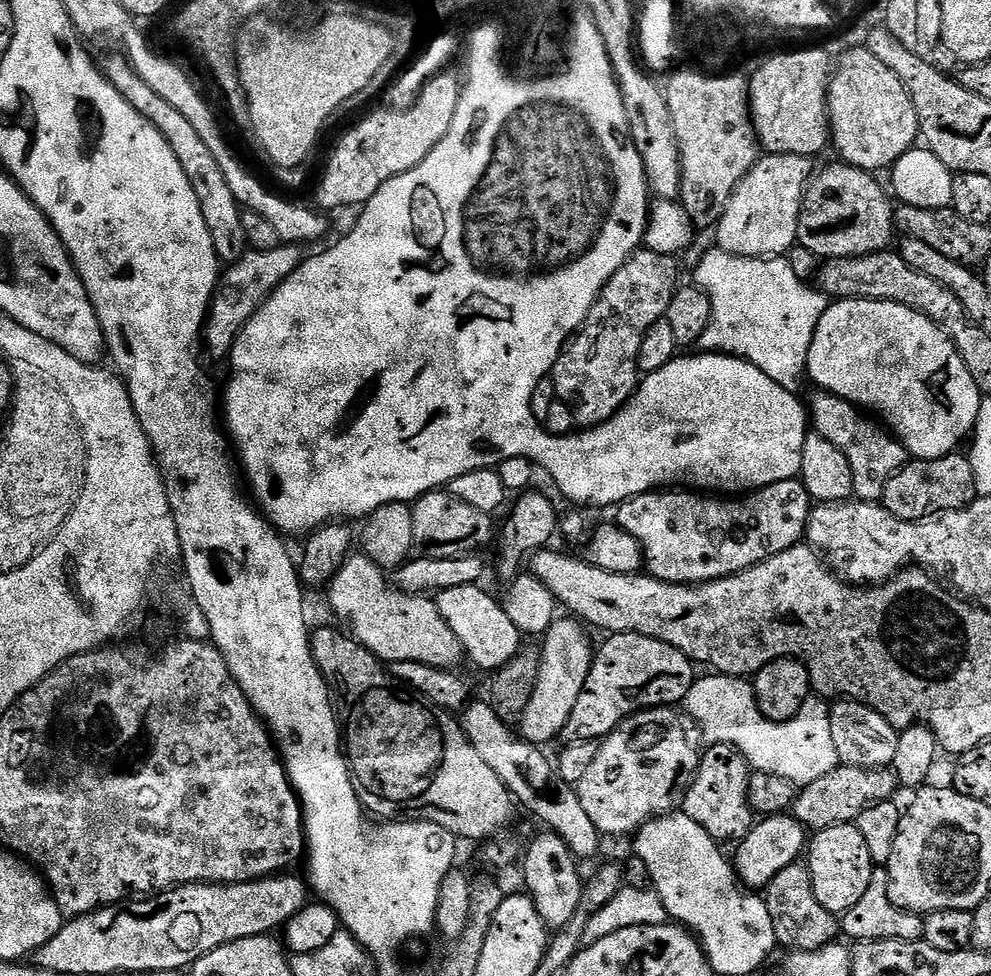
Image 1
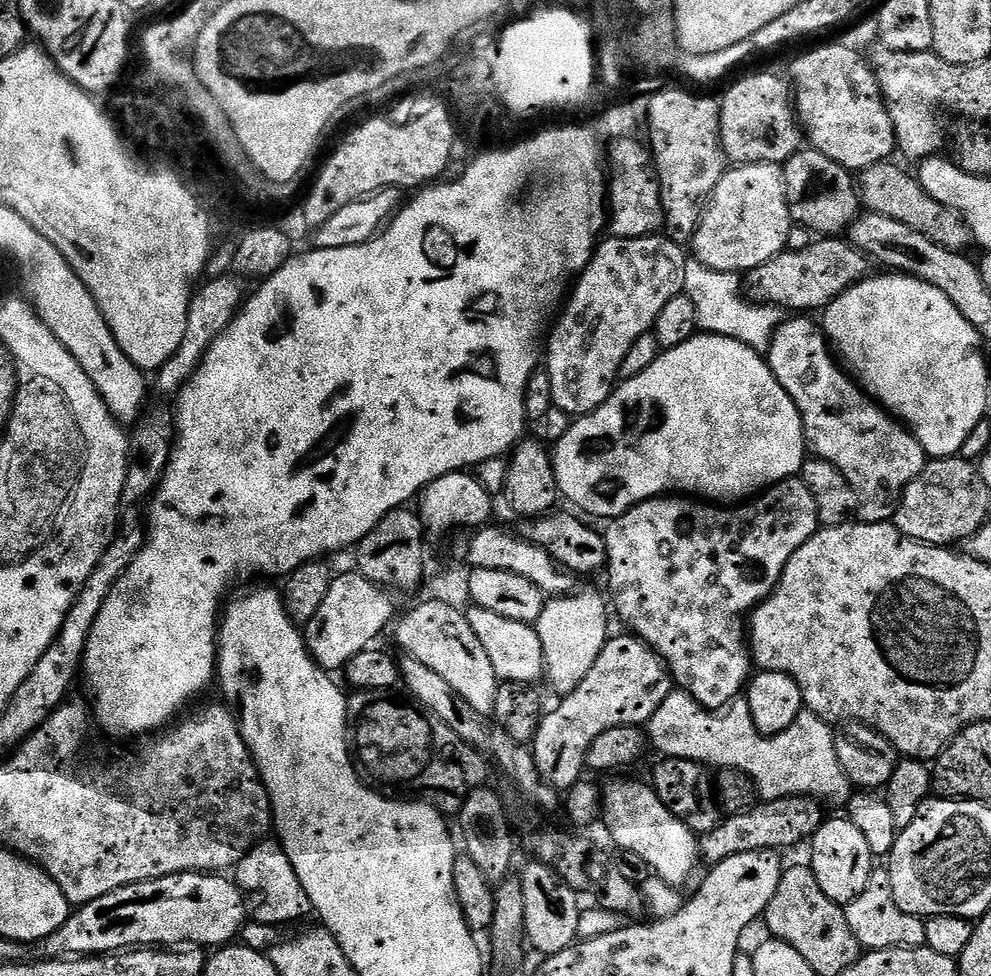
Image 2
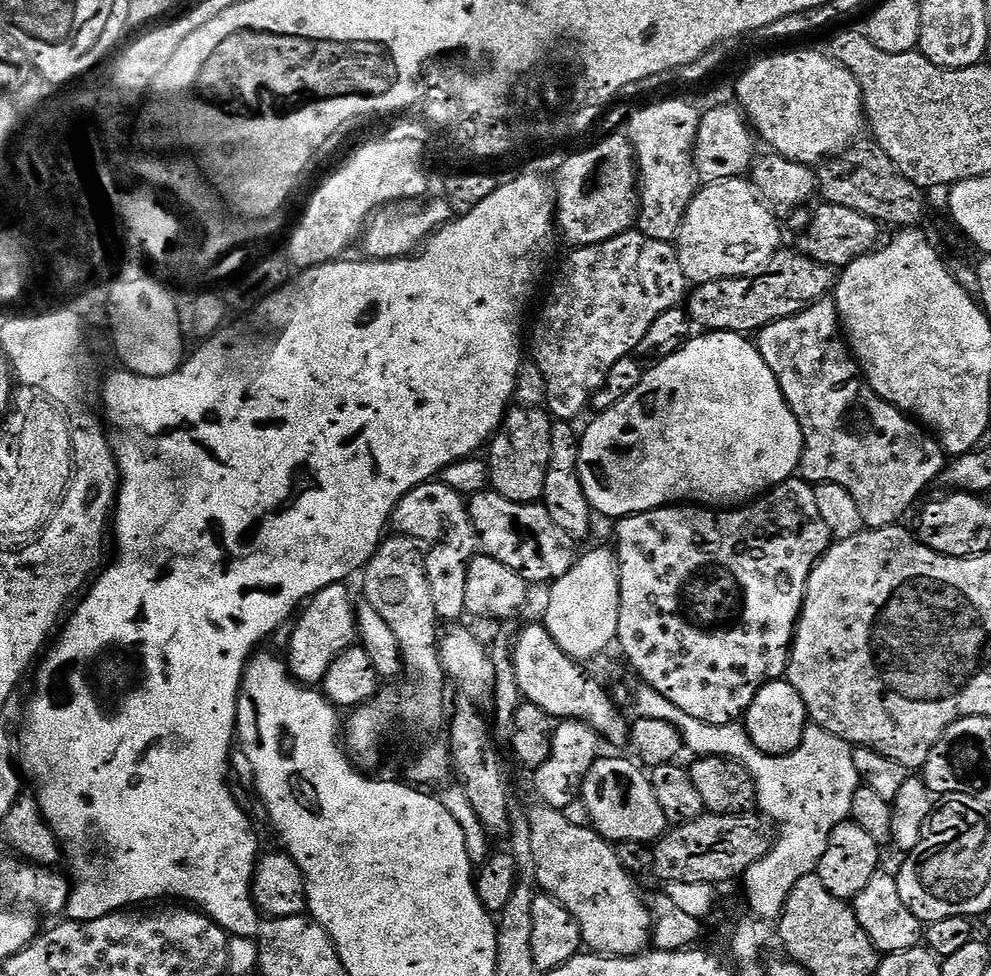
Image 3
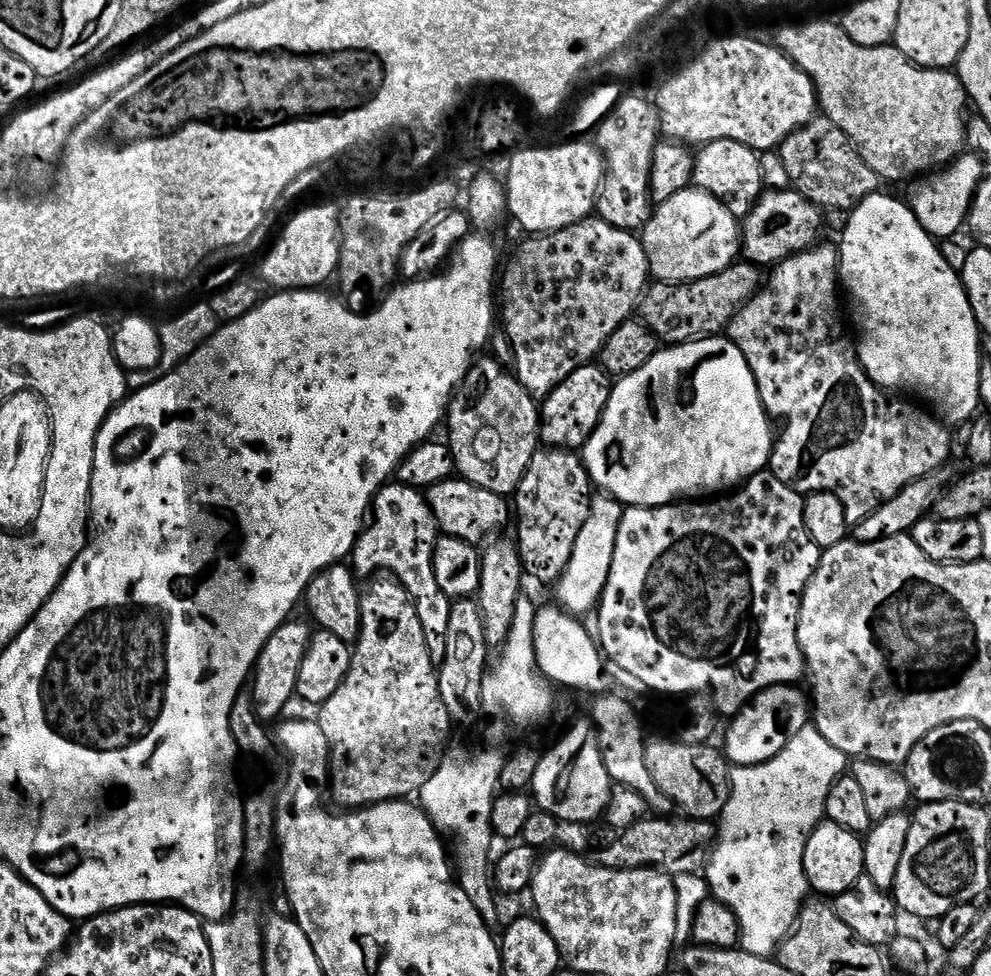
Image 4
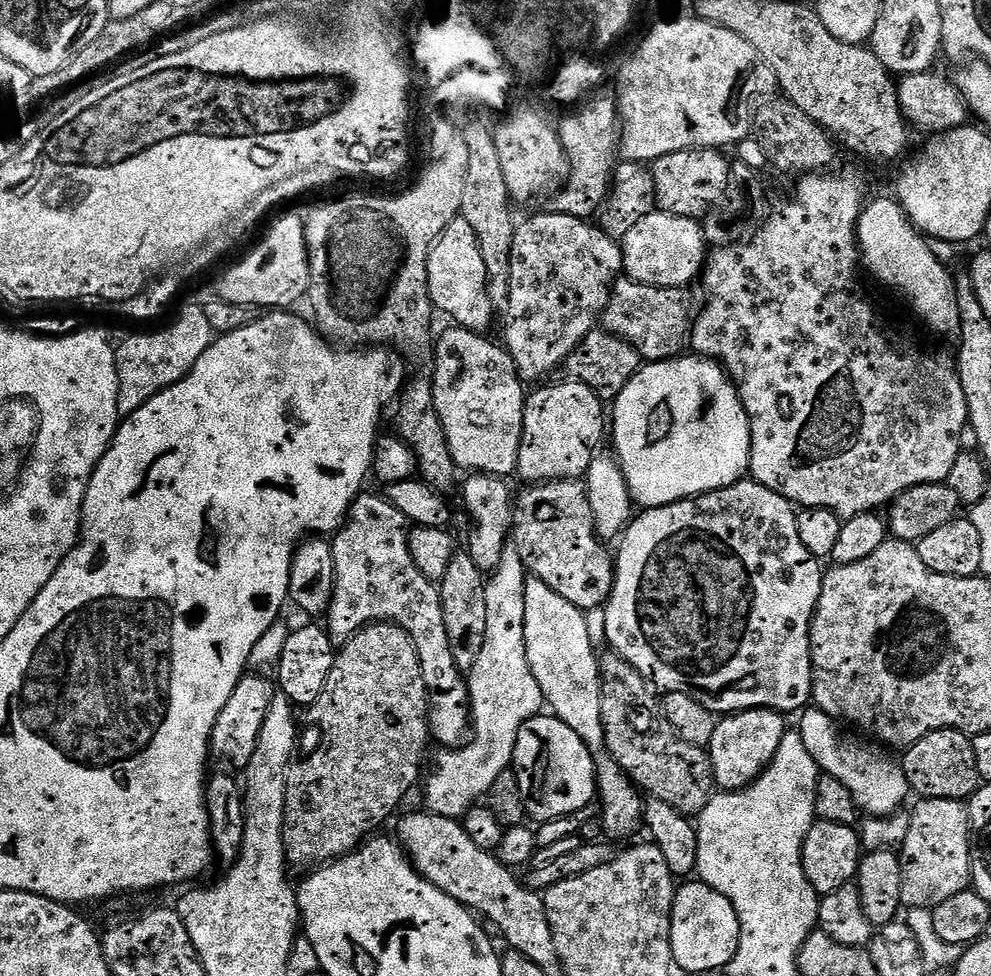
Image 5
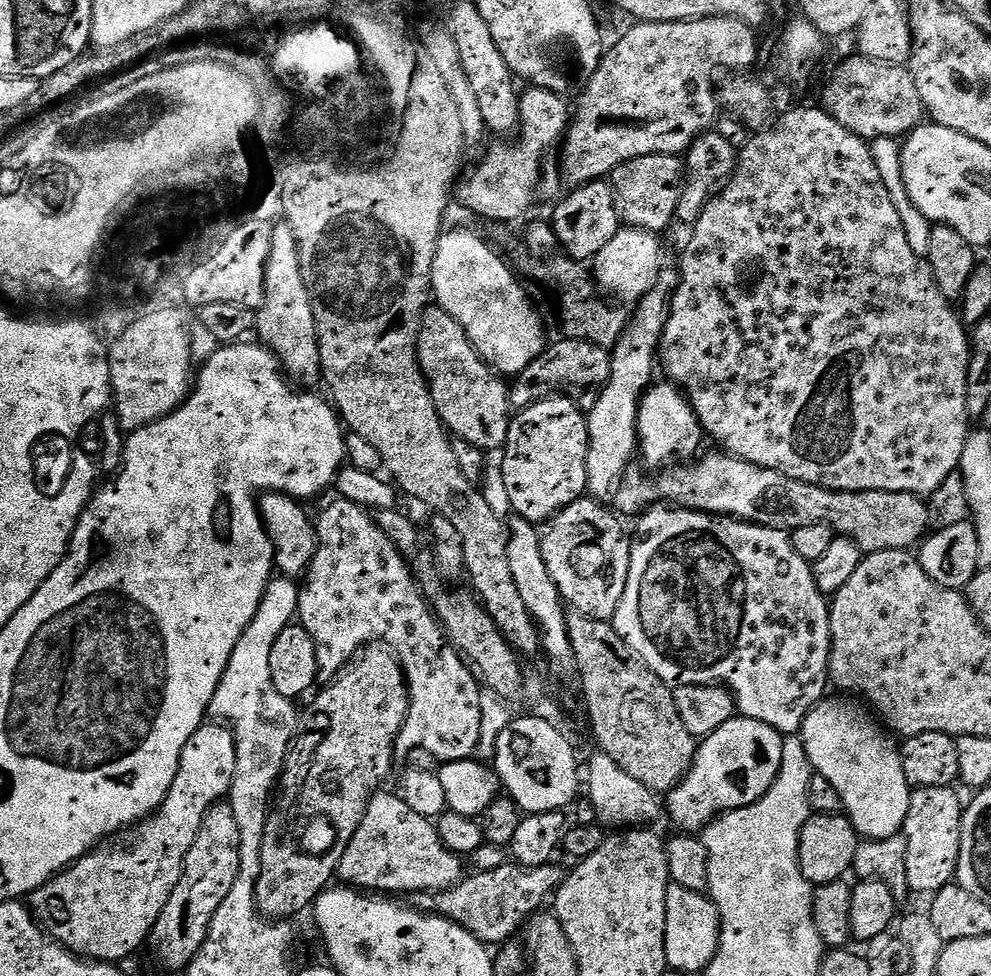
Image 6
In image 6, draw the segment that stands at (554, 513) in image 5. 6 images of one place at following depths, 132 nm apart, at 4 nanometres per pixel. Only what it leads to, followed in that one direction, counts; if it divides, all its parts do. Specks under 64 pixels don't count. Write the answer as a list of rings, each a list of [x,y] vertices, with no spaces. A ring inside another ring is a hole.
[[[581,498],[572,505],[566,506],[543,525],[540,541],[546,570],[550,570],[550,578],[554,578],[554,586],[558,586],[560,599],[564,601],[565,605],[571,611],[579,612],[581,616],[611,621],[612,615],[622,602],[622,594],[626,594],[632,540],[629,533],[627,536],[623,526],[620,525],[621,517],[611,507],[603,508],[600,504],[603,503],[596,498]]]

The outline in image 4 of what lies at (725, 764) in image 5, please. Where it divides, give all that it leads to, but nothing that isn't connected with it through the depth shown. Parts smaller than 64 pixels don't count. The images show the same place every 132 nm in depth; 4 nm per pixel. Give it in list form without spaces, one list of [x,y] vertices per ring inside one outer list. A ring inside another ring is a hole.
[[[781,686],[779,688],[767,688],[765,692],[760,692],[752,697],[747,704],[739,709],[740,712],[732,720],[732,725],[728,728],[728,752],[726,756],[733,765],[749,768],[755,764],[765,764],[770,762],[795,738],[803,728],[810,724],[810,704],[799,692],[796,686]]]

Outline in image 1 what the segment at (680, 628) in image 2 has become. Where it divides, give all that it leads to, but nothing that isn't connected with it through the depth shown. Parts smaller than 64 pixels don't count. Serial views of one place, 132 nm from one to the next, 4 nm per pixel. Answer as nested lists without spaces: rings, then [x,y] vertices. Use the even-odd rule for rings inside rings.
[[[797,478],[739,498],[717,498],[696,490],[643,492],[619,505],[614,520],[640,543],[647,575],[667,584],[704,584],[795,548],[805,539],[813,507],[804,481]]]

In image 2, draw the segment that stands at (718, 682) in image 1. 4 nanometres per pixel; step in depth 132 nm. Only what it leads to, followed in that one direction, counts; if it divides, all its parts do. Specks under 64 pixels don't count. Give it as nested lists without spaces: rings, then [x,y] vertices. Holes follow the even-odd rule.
[[[673,690],[658,706],[658,710],[652,715],[646,725],[646,731],[651,743],[658,751],[664,752],[665,757],[679,758],[681,760],[698,760],[701,762],[713,762],[720,760],[720,768],[738,768],[746,773],[749,778],[756,781],[759,795],[765,801],[781,800],[787,796],[811,796],[821,802],[828,800],[847,801],[850,796],[850,781],[839,762],[837,752],[837,737],[832,737],[833,729],[822,718],[818,718],[807,710],[801,712],[800,717],[784,732],[777,736],[763,736],[754,726],[754,718],[750,714],[750,706],[747,699],[740,698],[728,705],[723,710],[704,708],[688,692]]]

